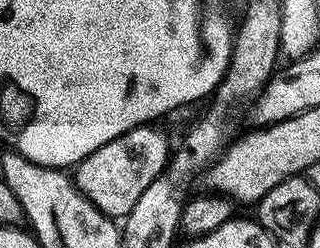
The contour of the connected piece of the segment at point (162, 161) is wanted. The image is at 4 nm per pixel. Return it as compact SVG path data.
M149 123L134 127L118 139L98 147L98 151L94 151L85 161L75 166L74 180L82 195L107 217L127 217L134 203L138 203L142 191L146 191L146 187L150 187L150 183L154 183L154 179L158 179L168 168L168 137L158 126L159 124Z

